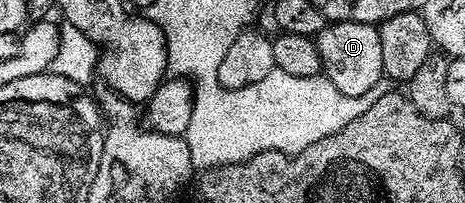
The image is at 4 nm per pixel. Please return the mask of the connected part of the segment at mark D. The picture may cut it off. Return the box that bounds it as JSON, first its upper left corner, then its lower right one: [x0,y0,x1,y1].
[313,21,384,97]

